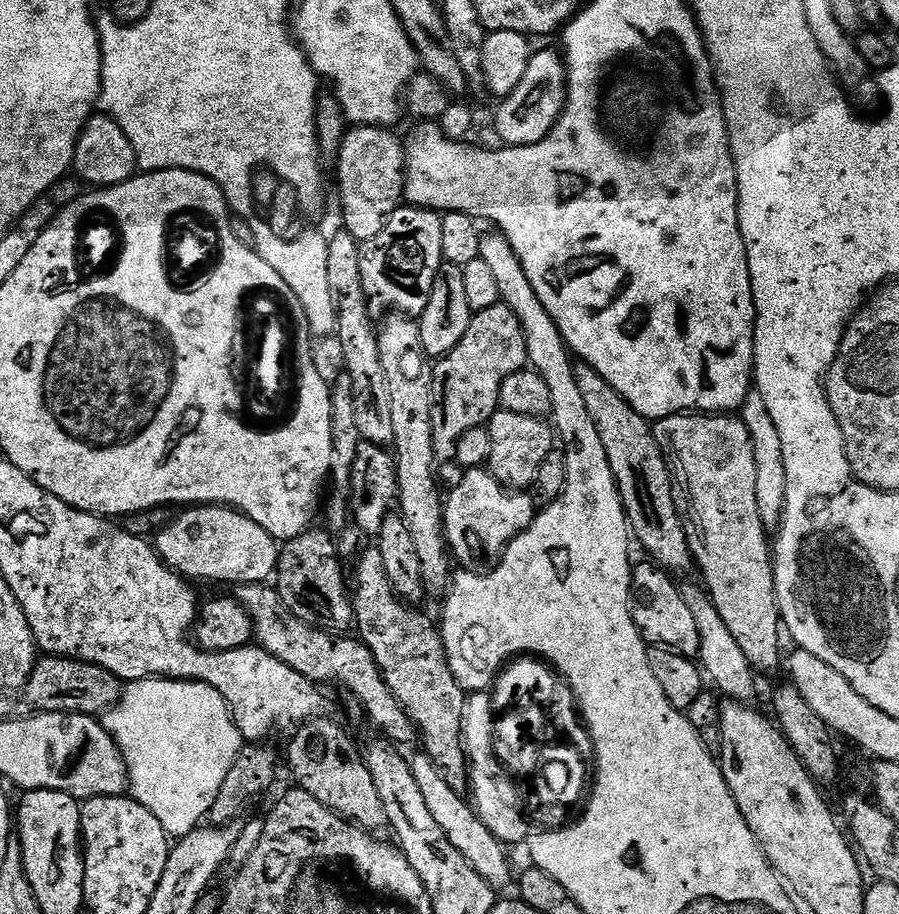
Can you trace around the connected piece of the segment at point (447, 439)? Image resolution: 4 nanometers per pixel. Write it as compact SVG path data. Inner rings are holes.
M501 302L473 315L466 334L462 334L462 342L431 365L430 418L434 426L437 461L455 461L460 436L472 428L487 425L500 408L502 382L506 382L510 374L525 371L527 364L526 334L522 322L518 322L518 314L514 314L508 304Z

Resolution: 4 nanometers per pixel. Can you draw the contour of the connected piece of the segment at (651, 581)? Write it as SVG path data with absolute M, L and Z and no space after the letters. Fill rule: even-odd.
M637 563L632 570L632 617L640 635L649 645L673 648L683 656L699 657L698 625L690 614L690 606L686 606L686 598L682 598L681 585L675 584L672 581L675 579L665 569L647 563Z

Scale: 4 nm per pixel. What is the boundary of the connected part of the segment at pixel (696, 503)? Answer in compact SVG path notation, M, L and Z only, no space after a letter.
M681 414L655 421L652 433L668 457L674 502L678 506L678 514L684 520L686 538L695 567L700 567L699 579L703 587L714 602L718 614L722 614L722 622L726 622L730 634L738 638L738 646L742 654L746 654L746 662L750 662L760 674L774 671L782 664L782 621L774 586L770 532L762 522L762 514L758 514L758 498L754 494L758 473L754 466L750 430L746 430L743 419L736 414Z

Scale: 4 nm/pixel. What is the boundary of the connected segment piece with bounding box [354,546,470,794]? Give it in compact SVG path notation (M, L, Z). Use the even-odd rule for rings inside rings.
M372 546L360 556L356 564L356 584L354 580L354 628L359 639L374 654L374 662L378 662L378 670L384 675L386 686L394 694L394 698L406 710L418 729L419 739L424 739L423 755L429 756L434 766L446 778L448 785L455 792L464 794L469 791L468 754L464 750L462 738L462 710L466 699L466 689L456 681L454 670L450 670L448 655L444 649L444 637L440 634L437 621L420 613L419 607L413 606L396 595L394 586L390 586L390 578L386 578L386 566L382 563L379 547Z

